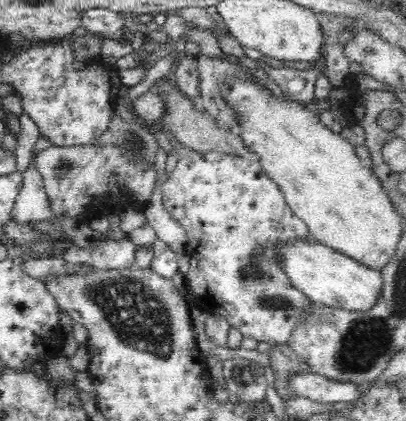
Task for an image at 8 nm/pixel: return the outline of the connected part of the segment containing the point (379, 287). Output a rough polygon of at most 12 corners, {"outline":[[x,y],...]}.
{"outline":[[319,242],[282,248],[293,285],[315,304],[367,314],[382,270]]}

